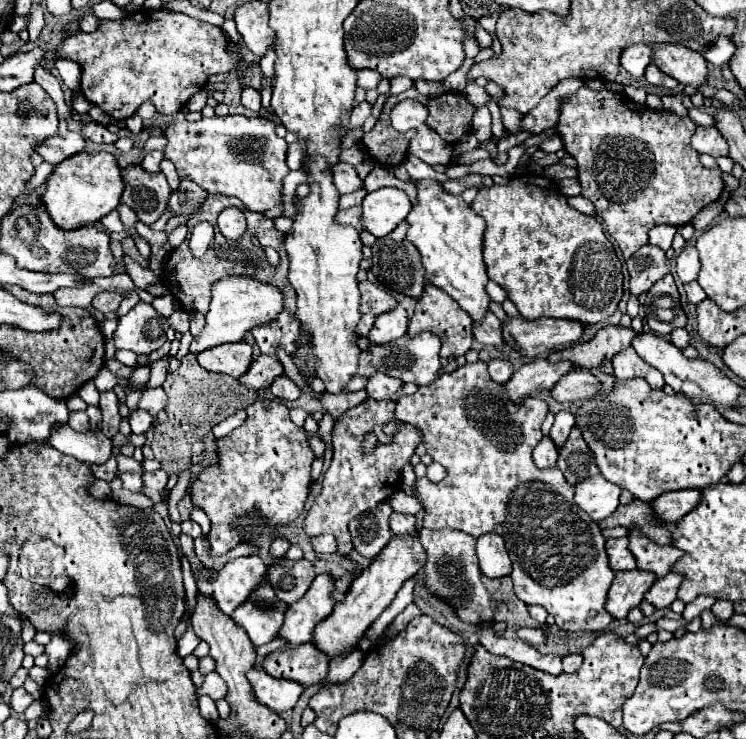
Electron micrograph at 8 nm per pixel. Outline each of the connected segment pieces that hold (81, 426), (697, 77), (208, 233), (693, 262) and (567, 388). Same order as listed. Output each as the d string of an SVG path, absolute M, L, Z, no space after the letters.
M71 412L69 414L69 426L75 432L87 432L89 430L89 418L85 412Z
M651 44L651 58L657 68L681 84L701 86L707 82L707 62L701 54L677 44Z
M199 222L191 232L191 240L189 240L191 252L197 258L201 258L209 250L211 242L213 242L213 226L209 222Z
M687 244L681 254L677 256L677 262L675 262L675 272L679 276L679 280L683 284L691 282L691 280L697 280L697 270L699 270L701 262L699 262L699 256L697 256L697 248L693 244Z
M575 370L573 374L567 374L553 386L551 396L557 402L577 402L589 400L599 392L601 384L597 382L597 378L593 378L591 370Z

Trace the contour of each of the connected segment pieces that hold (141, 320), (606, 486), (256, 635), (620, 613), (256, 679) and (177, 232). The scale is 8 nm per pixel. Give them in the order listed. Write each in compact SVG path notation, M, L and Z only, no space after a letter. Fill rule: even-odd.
M139 302L129 310L129 314L119 318L113 342L117 350L131 350L137 356L151 354L165 344L167 330L167 318L161 316L151 304Z
M601 474L593 478L585 478L575 486L575 502L577 506L587 512L595 522L611 516L619 506L621 488L607 482Z
M259 582L249 598L231 614L231 620L249 634L255 646L261 646L277 638L285 610L287 604L275 598L273 588L265 582Z
M645 570L615 572L613 584L607 594L605 610L615 620L623 620L631 608L635 608L643 602L643 596L653 586L653 582L655 582L653 574L649 574Z
M255 668L249 670L247 680L253 688L257 702L267 706L275 714L295 708L301 692L303 692L303 686L297 686L297 684L285 682L285 680L277 680L273 676L269 676L265 670L255 670Z
M181 225L168 234L168 241L173 246L173 248L177 248L184 242L187 237L187 234L187 225Z

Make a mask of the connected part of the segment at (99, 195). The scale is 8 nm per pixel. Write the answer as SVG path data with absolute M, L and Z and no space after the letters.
M77 152L73 158L63 160L55 166L55 170L45 180L45 188L41 192L41 202L45 212L53 220L53 224L61 230L77 230L87 224L95 224L105 214L113 212L121 202L121 168L113 154L109 152Z

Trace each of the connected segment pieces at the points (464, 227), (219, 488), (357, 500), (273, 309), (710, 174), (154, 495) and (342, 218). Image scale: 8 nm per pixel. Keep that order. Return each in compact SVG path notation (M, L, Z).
M417 180L417 204L409 212L407 238L421 252L427 282L445 290L475 322L489 310L489 296L485 284L489 280L483 262L483 232L485 220L477 216L471 206L455 194L449 194L437 180Z
M273 400L255 402L253 406L247 408L247 420L243 422L243 426L239 426L233 434L215 440L215 446L217 446L217 454L219 454L217 466L211 466L205 472L201 472L199 480L193 484L193 504L203 508L211 520L209 542L211 542L211 552L215 556L227 554L241 542L241 536L231 526L231 522L237 520L241 514L257 512L261 516L267 516L271 526L273 524L289 524L297 516L301 516L305 500L309 496L311 462L315 456L309 446L307 432L291 422L287 406L273 402Z
M367 398L365 402L357 404L355 408L347 410L333 428L333 460L327 472L323 474L321 492L315 498L311 510L305 516L303 530L307 536L319 534L333 534L337 538L337 554L347 558L349 548L349 518L377 506L379 502L387 500L397 488L401 488L401 470L415 454L417 444L421 442L421 432L409 424L403 424L401 430L393 436L391 444L379 444L373 454L361 454L361 438L367 432L373 432L375 424L385 424L395 418L395 404L391 400L373 400Z
M225 276L213 284L213 298L209 304L209 312L205 314L205 326L199 332L199 336L193 338L189 352L199 354L219 344L241 342L245 332L249 332L253 326L271 322L281 312L281 306L283 306L283 294L271 284L263 284L247 276Z
M585 84L567 100L561 102L561 116L555 126L565 150L577 162L577 180L581 182L581 196L593 202L597 216L605 222L611 238L621 248L623 258L631 258L639 246L647 244L647 232L657 224L683 226L689 224L701 208L715 202L723 192L721 172L709 170L699 162L699 154L689 146L695 122L687 116L677 116L667 110L651 110L645 104L629 100L625 94L595 92Z
M163 470L143 474L143 494L153 500L153 504L161 502L161 492L167 486L167 474Z
M351 206L347 210L339 210L337 212L337 222L339 224L347 224L347 226L353 226L353 228L359 228L359 218L361 218L361 206Z

